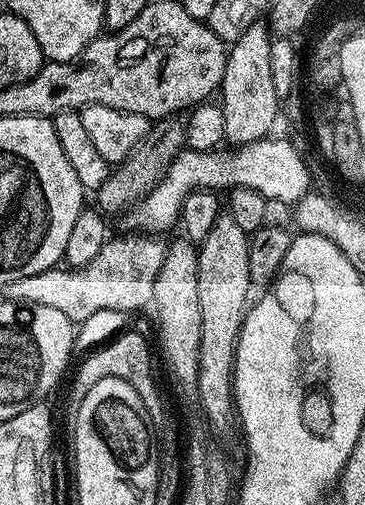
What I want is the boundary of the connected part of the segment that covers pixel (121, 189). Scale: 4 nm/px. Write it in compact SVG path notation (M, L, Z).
M162 118L150 130L150 134L130 154L130 158L122 162L95 191L96 206L107 215L117 211L124 212L144 198L154 185L164 176L170 162L182 152L185 145L185 126L179 119Z

